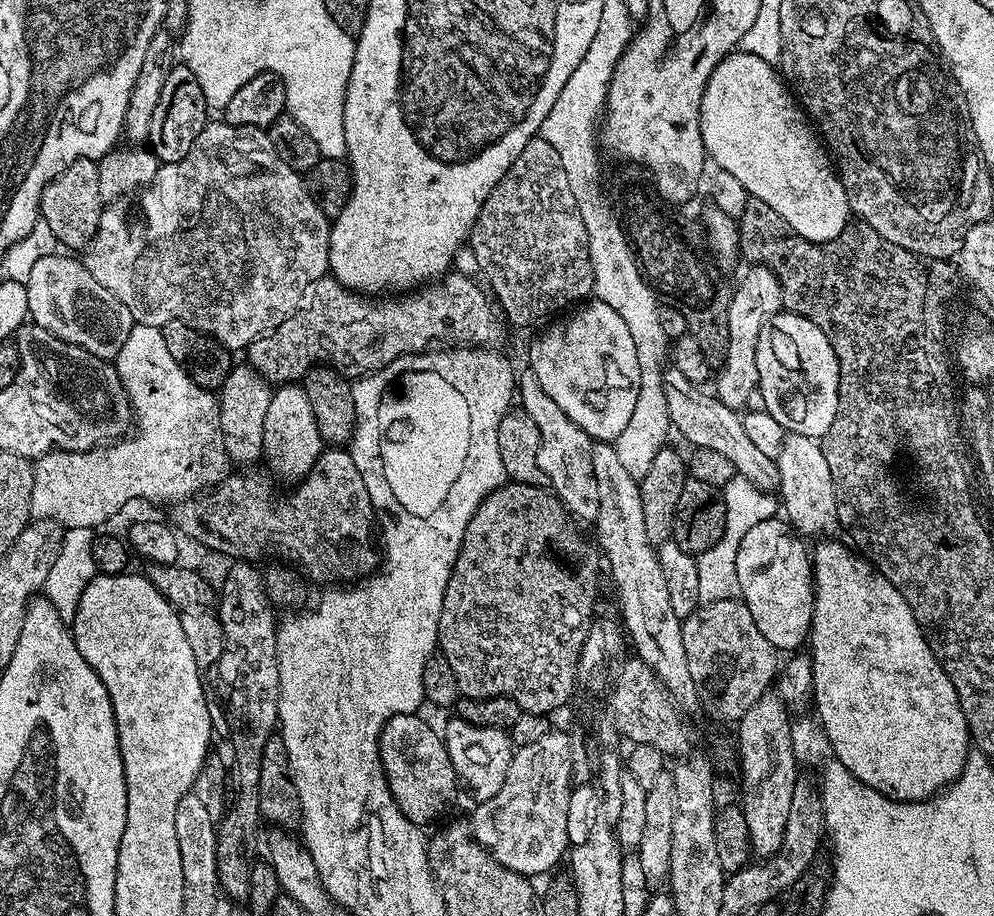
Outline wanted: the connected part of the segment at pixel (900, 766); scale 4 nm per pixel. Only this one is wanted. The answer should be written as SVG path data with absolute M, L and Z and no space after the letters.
M824 538L819 541L816 553L811 553L811 567L814 573L814 594L813 612L810 633L810 655L812 658L812 686L810 689L811 699L816 699L816 716L820 719L819 727L822 729L822 736L828 739L832 747L835 763L843 766L855 780L872 788L883 796L891 796L894 800L911 802L913 800L927 800L929 796L948 787L953 780L957 780L968 761L970 751L970 737L968 734L968 723L962 714L962 706L958 702L958 694L954 690L954 682L942 670L934 650L930 650L928 640L924 632L918 626L906 598L898 594L898 590L888 581L883 574L876 571L867 559L861 558L847 543L839 544L836 538Z

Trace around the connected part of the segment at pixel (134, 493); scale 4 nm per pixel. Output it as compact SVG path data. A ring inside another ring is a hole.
M133 323L126 334L126 342L122 342L122 350L114 357L114 363L131 411L136 411L136 436L129 440L117 439L107 446L97 446L96 458L114 458L114 470L118 470L122 477L121 501L140 499L151 502L156 496L168 496L176 502L215 488L226 475L224 445L218 442L217 397L209 389L195 384L184 373L182 366L174 362L163 331L154 326Z

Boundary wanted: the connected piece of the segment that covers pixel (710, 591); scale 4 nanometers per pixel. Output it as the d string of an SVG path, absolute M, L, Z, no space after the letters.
M739 474L730 478L730 482L726 482L722 495L726 506L726 530L722 530L722 538L718 538L718 542L714 542L714 546L710 546L710 550L696 556L698 594L704 604L734 600L741 595L735 562L742 538L758 525L758 522L765 522L767 519L775 517L778 512L778 500L772 492L764 492L758 486L754 486L754 482L750 482L750 478Z

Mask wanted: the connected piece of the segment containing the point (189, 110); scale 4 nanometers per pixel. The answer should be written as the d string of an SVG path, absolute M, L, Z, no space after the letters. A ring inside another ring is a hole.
M183 62L168 69L162 96L158 98L158 106L154 106L154 118L150 118L146 141L147 147L160 159L161 164L186 158L186 154L190 154L190 146L194 146L194 138L198 138L205 124L209 123L208 104L204 101L204 88L200 85L200 78Z

